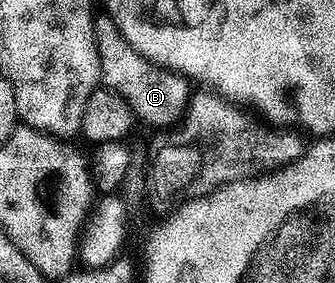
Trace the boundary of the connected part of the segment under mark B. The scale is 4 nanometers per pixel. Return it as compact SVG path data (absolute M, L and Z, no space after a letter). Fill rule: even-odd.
M107 18L97 19L94 26L98 58L100 59L100 79L103 87L117 92L130 106L133 117L152 128L168 130L183 117L190 99L190 84L185 77L177 72L169 72L140 56L126 38ZM189 87L189 88L188 88ZM173 123L173 124L172 124ZM172 124L172 125L171 125Z

